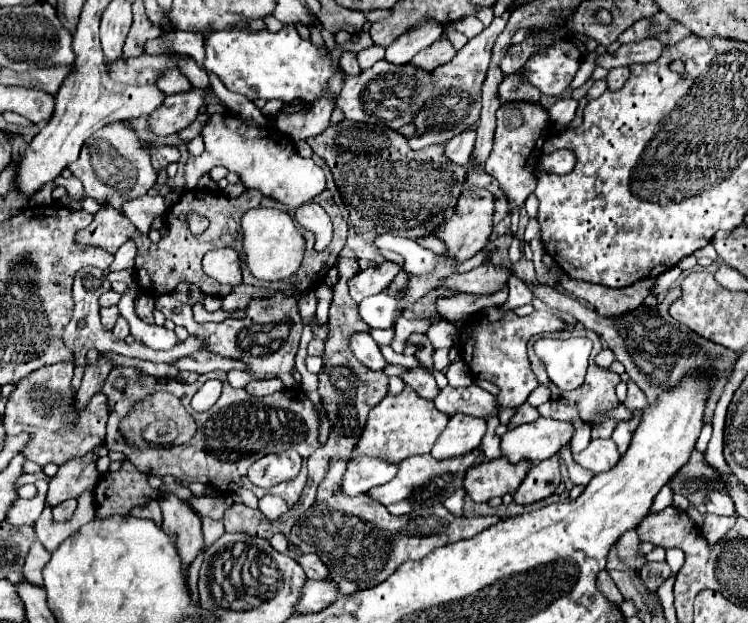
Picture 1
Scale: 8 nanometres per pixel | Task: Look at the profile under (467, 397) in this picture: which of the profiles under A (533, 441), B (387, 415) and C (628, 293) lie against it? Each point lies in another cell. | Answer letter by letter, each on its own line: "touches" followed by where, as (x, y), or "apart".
A: apart
B: touches (440, 410)
C: apart

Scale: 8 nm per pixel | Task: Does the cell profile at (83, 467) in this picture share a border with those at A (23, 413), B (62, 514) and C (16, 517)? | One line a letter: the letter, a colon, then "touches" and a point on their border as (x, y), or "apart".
A: touches (76, 456)
B: touches (64, 501)
C: touches (46, 494)

